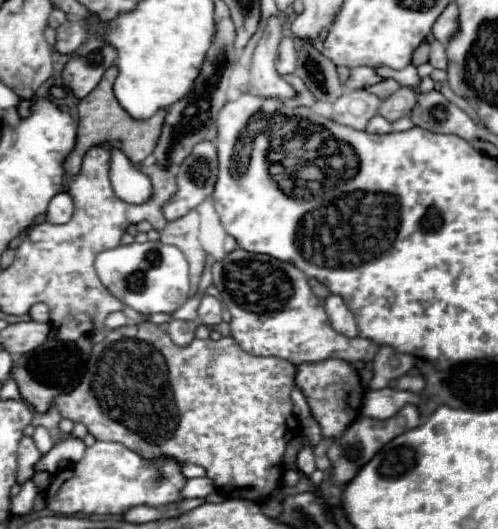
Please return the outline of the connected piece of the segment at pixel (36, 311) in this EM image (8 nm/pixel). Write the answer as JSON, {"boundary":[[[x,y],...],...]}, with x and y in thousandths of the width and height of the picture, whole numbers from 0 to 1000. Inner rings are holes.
{"boundary":[[[72,573],[72,577],[64,577],[64,584],[60,584],[60,599],[64,599],[64,607],[96,611],[96,580],[92,580],[88,573]]]}

